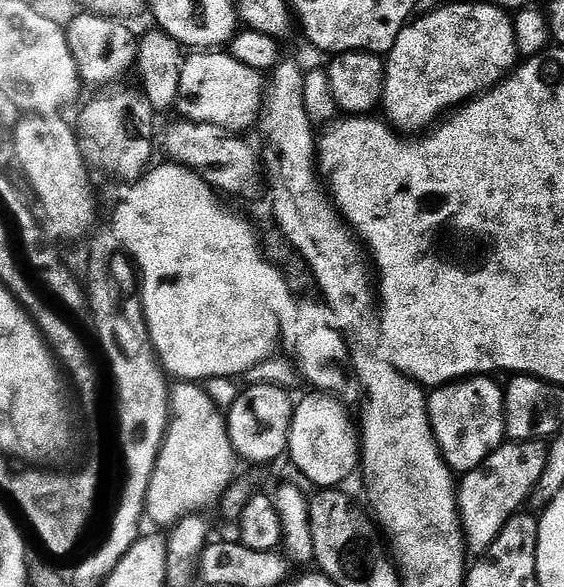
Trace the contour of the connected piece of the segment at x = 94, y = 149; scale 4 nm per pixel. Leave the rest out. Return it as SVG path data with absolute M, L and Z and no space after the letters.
M141 92L95 99L82 110L77 123L84 157L92 167L99 166L107 175L123 180L125 184L138 180L150 165L153 148L144 134L152 128L153 118L154 108Z

